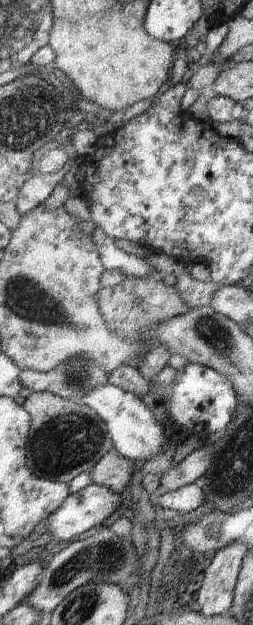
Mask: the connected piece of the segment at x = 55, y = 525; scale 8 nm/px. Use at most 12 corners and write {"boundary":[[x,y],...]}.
{"boundary":[[90,484],[45,521],[54,541],[105,525],[125,496]]}

